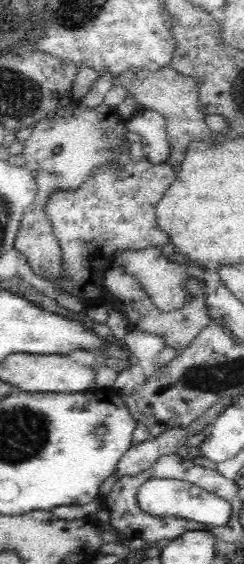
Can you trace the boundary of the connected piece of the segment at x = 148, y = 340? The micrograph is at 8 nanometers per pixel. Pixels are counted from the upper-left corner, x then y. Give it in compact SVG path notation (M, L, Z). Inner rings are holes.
M129 330L123 339L130 350L135 362L140 364L146 379L154 374L156 368L152 365L152 358L165 347L164 339L157 334L144 331Z

